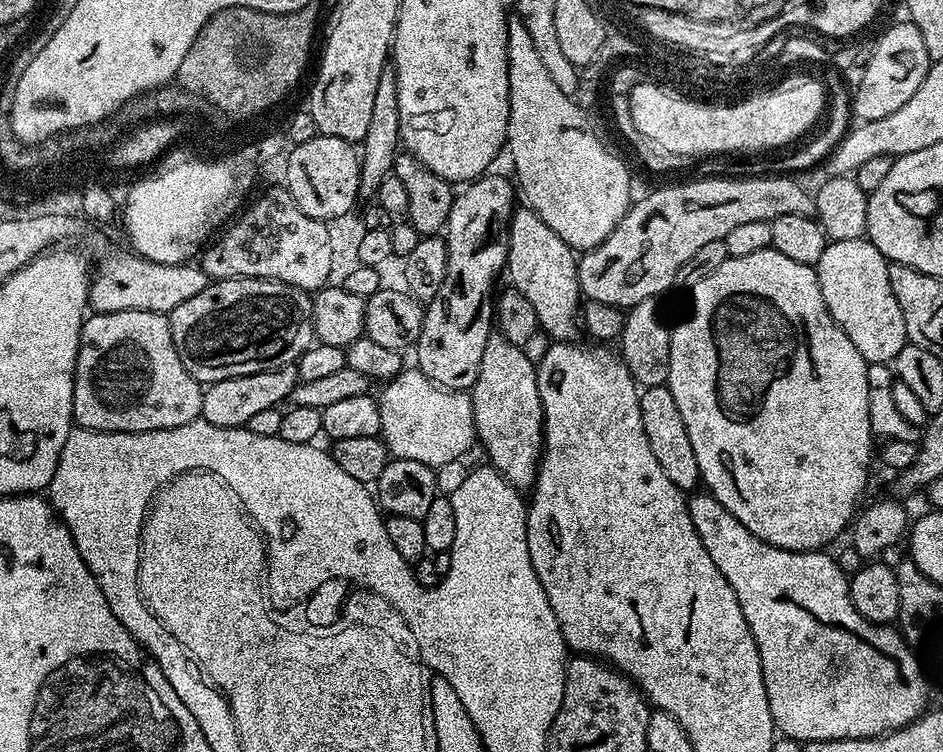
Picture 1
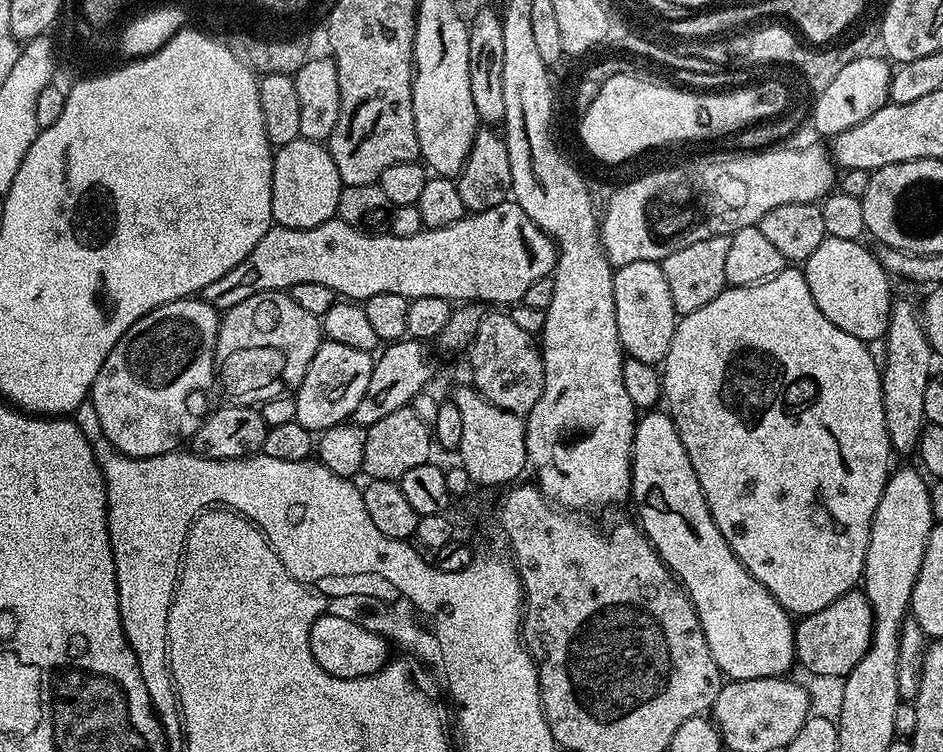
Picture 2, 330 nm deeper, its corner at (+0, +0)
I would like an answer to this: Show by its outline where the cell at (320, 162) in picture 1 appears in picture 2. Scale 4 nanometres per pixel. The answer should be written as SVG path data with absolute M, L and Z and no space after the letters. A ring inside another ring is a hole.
M301 138L281 144L275 149L272 158L272 219L279 227L313 228L333 219L341 187L338 166L334 166L334 158L321 141Z

